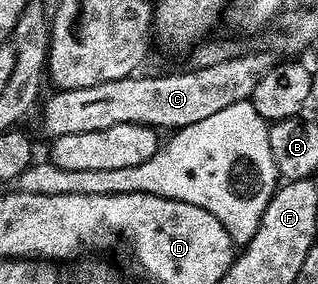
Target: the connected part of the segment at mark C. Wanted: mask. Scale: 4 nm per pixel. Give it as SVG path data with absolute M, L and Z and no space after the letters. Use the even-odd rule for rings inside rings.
M242 51L237 57L228 58L225 63L212 64L211 67L202 70L189 69L185 73L165 73L162 77L141 77L142 75L134 75L131 77L124 77L123 79L115 79L111 83L99 83L95 87L79 87L78 89L59 89L52 92L52 97L46 103L44 100L43 109L45 105L45 118L41 121L41 129L46 133L46 138L52 139L59 135L75 135L78 131L103 131L103 127L115 127L115 123L135 123L136 125L151 125L158 131L176 131L187 127L191 123L199 123L202 119L207 119L210 115L216 115L219 111L223 111L223 107L231 107L231 103L239 103L240 101L247 101L252 98L255 87L259 84L259 79L263 79L263 75L267 75L267 71L273 68L275 64L275 57L272 52L256 51L257 53L248 53Z

